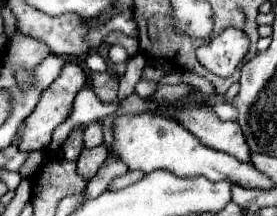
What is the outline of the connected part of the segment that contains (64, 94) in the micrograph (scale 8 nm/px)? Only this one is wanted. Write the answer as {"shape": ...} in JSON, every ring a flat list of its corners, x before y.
{"shape":[[66,63,66,65,62,67,60,77,52,83,50,89,46,89,46,91,42,93,36,109,24,119,22,129,20,129,20,133,18,133,20,137,18,137,18,141,16,141,18,149,22,149,22,151,36,151,36,149,47,147,51,142,52,131,54,131,62,121,66,121,66,119,70,117,70,113,72,113,72,101,74,101,76,93,78,93,80,89,84,89,86,83,88,83,88,77,82,73,82,69,80,69,78,65]]}

